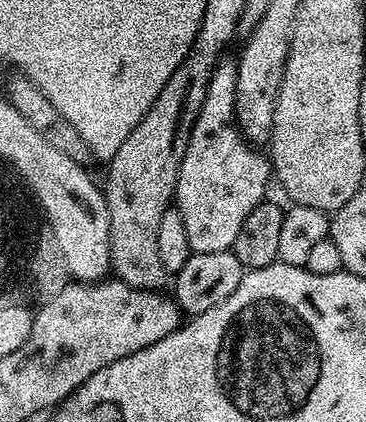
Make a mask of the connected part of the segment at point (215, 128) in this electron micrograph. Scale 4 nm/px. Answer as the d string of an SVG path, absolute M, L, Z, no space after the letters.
M236 59L218 60L179 166L175 207L187 230L190 253L230 251L247 214L263 203L269 180L271 184L270 161L241 135L233 119L236 81Z

